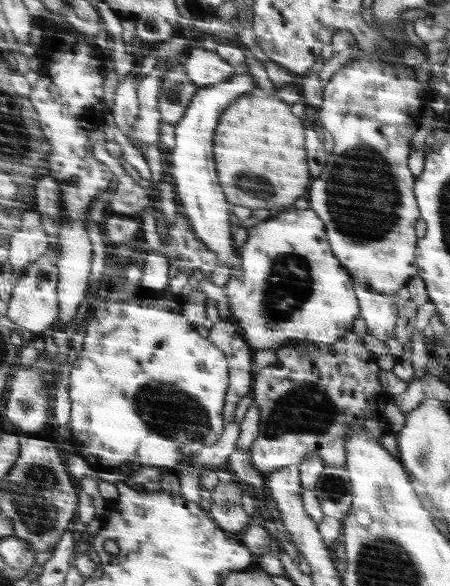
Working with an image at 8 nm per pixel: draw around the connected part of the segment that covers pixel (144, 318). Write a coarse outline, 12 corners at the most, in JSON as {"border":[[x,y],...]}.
{"border":[[173,294],[96,304],[69,375],[93,470],[225,433],[228,362]]}

